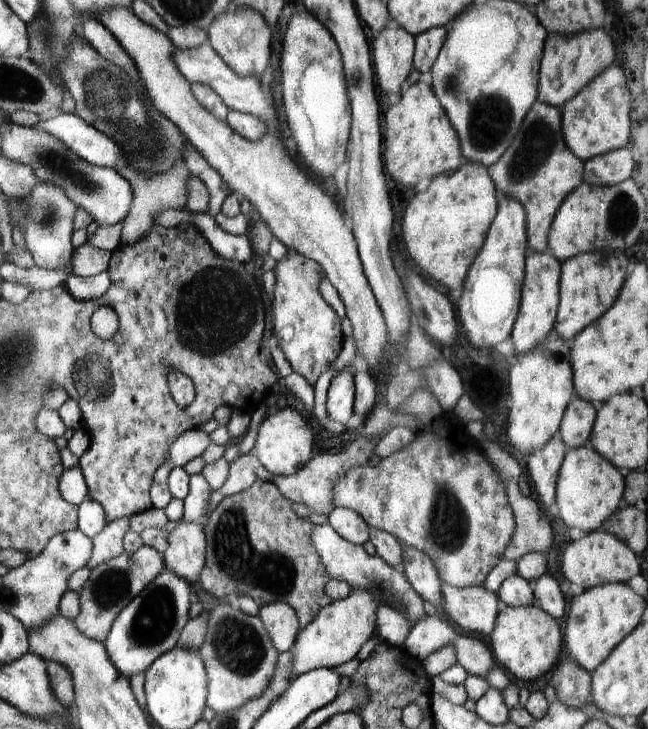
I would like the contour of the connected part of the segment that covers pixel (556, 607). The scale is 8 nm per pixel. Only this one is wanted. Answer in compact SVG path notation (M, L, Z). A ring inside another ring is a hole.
M546 572L534 581L532 586L536 605L544 609L555 621L561 622L566 614L566 606L556 579Z

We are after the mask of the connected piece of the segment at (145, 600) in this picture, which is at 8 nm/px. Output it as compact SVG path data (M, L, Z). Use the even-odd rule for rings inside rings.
M164 569L115 618L103 642L114 668L125 677L133 677L146 669L165 652L177 646L182 629L189 619L190 586L170 569Z

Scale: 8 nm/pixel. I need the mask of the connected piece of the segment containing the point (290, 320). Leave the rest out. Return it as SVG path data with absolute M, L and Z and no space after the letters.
M288 248L286 257L277 261L273 272L276 278L272 304L274 332L293 371L314 386L317 378L329 371L344 341L341 318L320 294L320 280L326 277L325 272L317 262L293 248Z

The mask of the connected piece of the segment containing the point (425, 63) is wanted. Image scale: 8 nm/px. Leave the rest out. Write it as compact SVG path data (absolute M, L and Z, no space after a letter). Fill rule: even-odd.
M436 27L414 37L414 72L420 74L431 72L432 65L440 54L440 49L444 44L444 40L446 40L446 36L447 27Z

